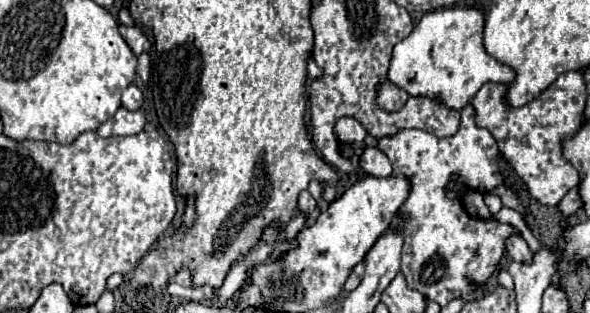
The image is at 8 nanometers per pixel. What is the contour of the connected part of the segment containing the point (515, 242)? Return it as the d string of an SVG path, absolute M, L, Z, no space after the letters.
M511 235L507 241L507 255L513 259L513 261L523 261L523 263L529 263L531 257L533 257L533 251L527 247L527 243L523 241L523 237L519 235Z

